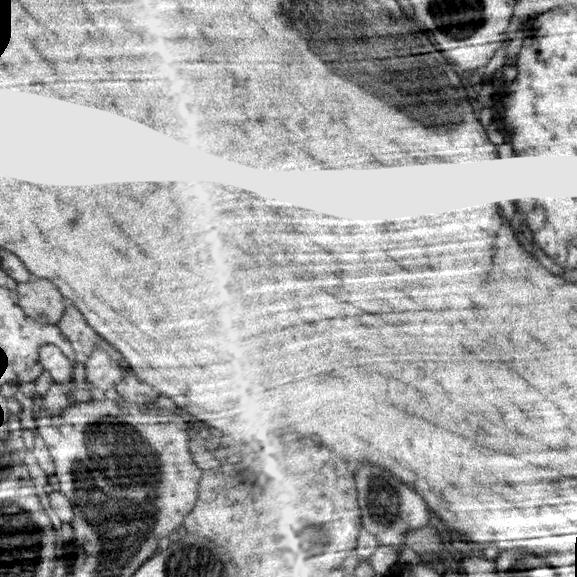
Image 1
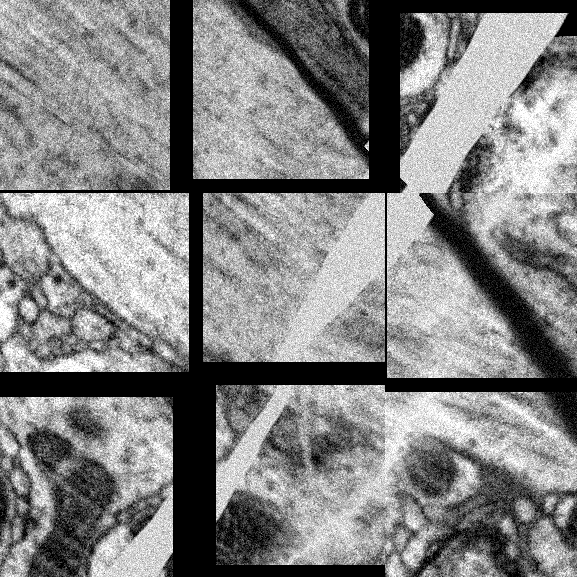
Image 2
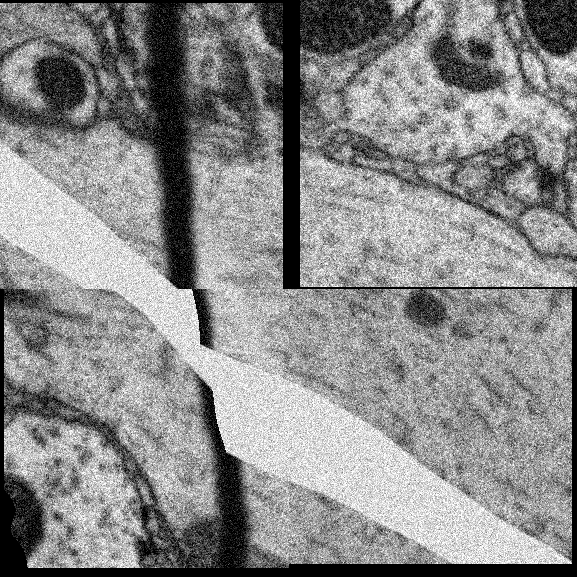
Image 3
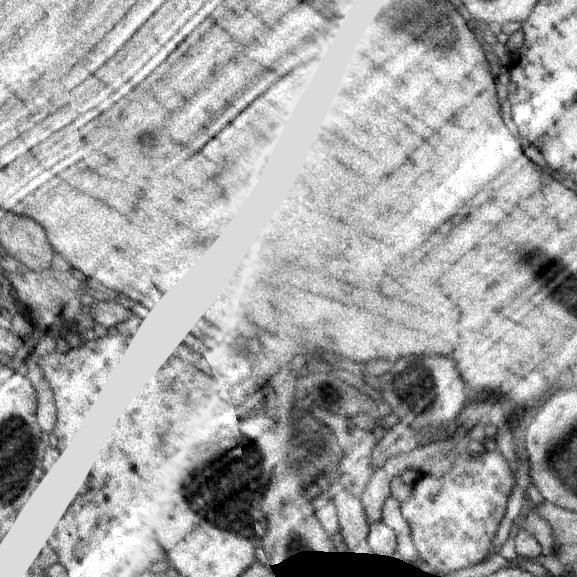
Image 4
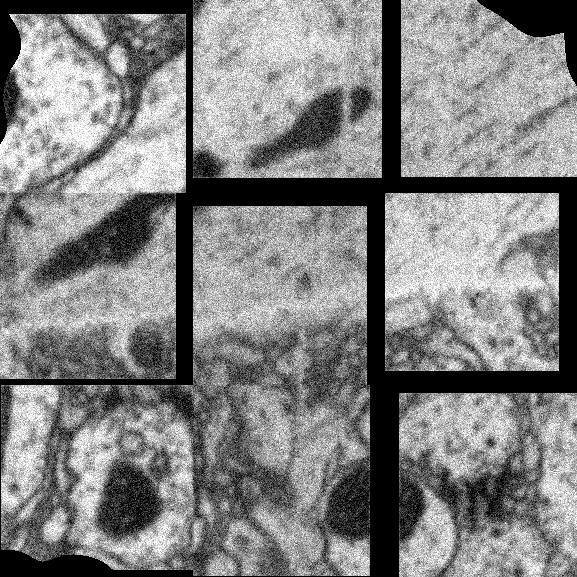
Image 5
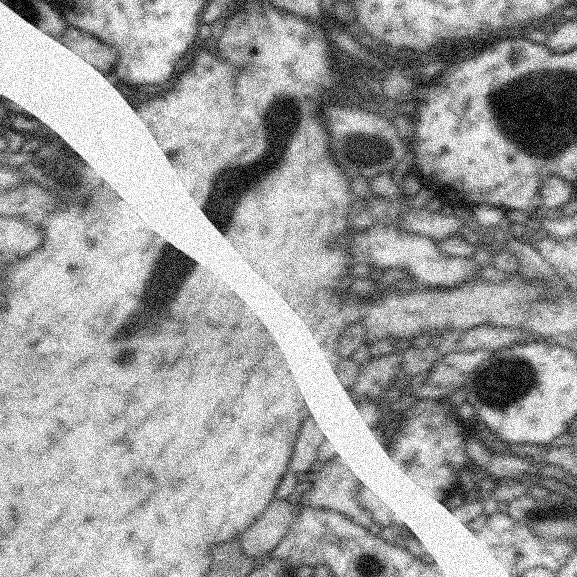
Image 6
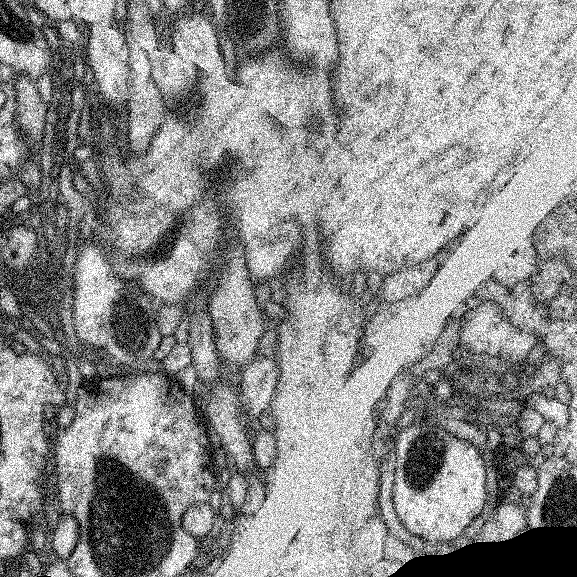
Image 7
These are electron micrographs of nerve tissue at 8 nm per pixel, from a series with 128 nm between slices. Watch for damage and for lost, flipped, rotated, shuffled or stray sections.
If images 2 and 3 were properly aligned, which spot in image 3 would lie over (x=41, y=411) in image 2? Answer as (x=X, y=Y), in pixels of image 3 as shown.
(x=507, y=107)

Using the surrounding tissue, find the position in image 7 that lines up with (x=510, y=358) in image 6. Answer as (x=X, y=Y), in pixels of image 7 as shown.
(x=402, y=479)

